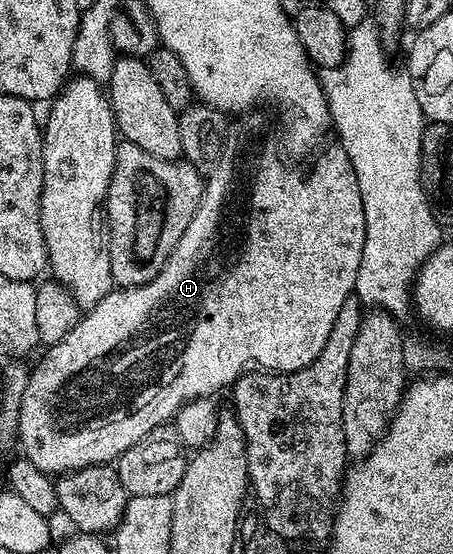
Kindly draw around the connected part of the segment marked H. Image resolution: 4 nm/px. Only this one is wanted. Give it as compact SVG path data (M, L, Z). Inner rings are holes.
M255 109L250 113L240 114L236 118L239 120L236 123L234 120L228 126L227 135L223 138L221 157L211 168L203 184L203 196L197 213L193 213L189 229L181 233L181 241L177 241L161 273L157 273L153 281L140 287L112 289L105 298L97 301L95 307L80 317L77 325L73 325L73 329L69 329L69 333L65 333L61 341L50 344L44 350L47 352L36 367L30 368L29 385L21 401L17 443L21 451L23 447L22 454L45 474L62 477L69 471L114 464L125 453L125 449L137 445L137 441L141 441L145 433L149 433L155 427L170 424L184 403L218 396L218 391L223 391L226 387L228 390L248 368L262 369L267 373L296 371L309 365L319 356L321 349L325 349L329 333L333 333L333 325L341 313L341 305L345 305L347 298L354 292L357 269L361 269L361 253L365 249L365 209L361 205L357 173L345 149L338 145L324 146L314 156L316 159L311 171L305 172L304 175L291 167L286 167L279 156L277 131L271 128L270 121L262 113L264 114L262 110Z

